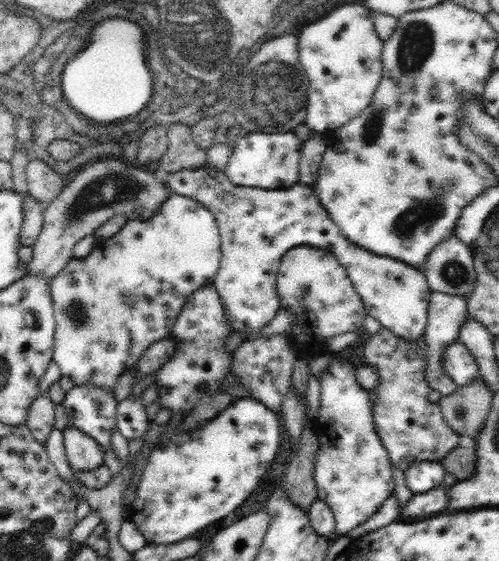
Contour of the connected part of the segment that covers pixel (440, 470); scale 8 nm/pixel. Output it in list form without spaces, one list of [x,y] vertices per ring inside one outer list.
[[[416,460],[416,462],[410,462],[408,468],[404,470],[404,480],[408,490],[412,494],[418,494],[418,492],[428,492],[432,488],[440,488],[444,474],[446,474],[446,468],[442,466],[442,462]]]

